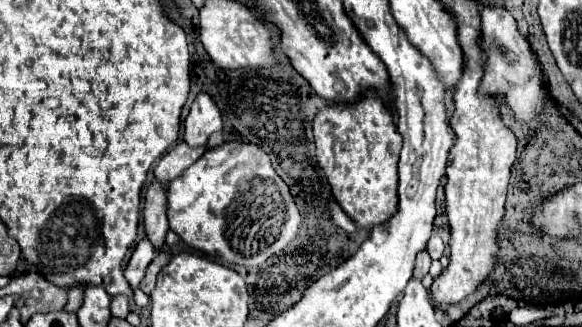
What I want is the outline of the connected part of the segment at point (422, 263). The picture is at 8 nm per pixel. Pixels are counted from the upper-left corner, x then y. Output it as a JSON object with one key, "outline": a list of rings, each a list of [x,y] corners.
{"outline":[[[421,251],[421,253],[417,255],[417,263],[415,263],[413,277],[415,277],[415,279],[423,279],[423,277],[429,273],[429,265],[431,265],[431,257],[427,255],[427,251]]]}

